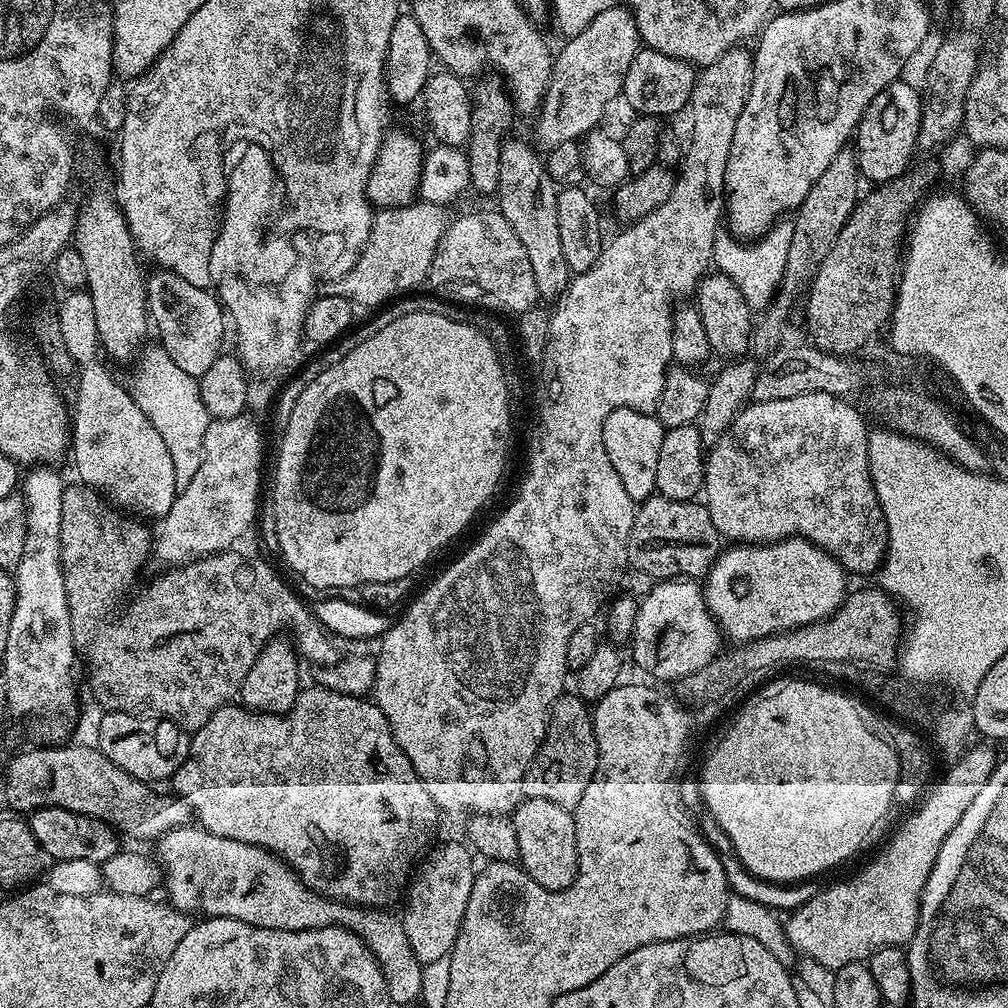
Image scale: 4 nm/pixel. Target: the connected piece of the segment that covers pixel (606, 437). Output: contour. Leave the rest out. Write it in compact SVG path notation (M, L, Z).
M633 408L610 410L606 422L602 422L602 446L606 446L606 458L610 458L610 466L614 466L618 479L632 500L643 502L656 492L658 453L662 450L665 431L652 412L639 412Z

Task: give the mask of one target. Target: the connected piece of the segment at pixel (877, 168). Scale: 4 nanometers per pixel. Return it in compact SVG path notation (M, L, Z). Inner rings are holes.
M898 79L876 95L874 102L870 102L862 114L860 125L854 133L854 151L861 177L865 181L873 180L871 183L876 186L905 175L913 163L912 155L918 152L916 143L918 130L922 126L924 102L917 85L915 88L907 84L906 80Z

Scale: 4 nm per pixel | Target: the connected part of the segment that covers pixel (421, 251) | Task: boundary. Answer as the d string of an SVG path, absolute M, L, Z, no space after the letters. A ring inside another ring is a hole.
M413 202L401 208L381 208L373 215L372 229L356 265L337 280L323 285L327 296L344 297L354 306L378 308L410 291L428 279L440 240L448 229L450 216L438 204Z

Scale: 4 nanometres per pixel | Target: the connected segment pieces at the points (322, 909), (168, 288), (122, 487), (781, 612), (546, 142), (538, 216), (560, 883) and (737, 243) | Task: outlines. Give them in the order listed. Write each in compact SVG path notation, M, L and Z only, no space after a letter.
M199 826L170 830L155 841L154 848L163 873L162 888L168 891L167 903L179 912L200 918L225 916L259 928L291 932L307 928L348 928L374 954L393 1005L416 1004L421 999L424 965L414 956L401 921L388 913L391 911L319 896L306 888L290 865L273 852L250 842L234 842L234 838L210 834Z
M155 269L152 272L147 275L144 289L148 295L148 314L154 332L160 335L159 347L174 358L178 370L186 370L186 374L198 378L206 374L210 362L222 354L220 343L224 340L225 309L208 288L194 286L172 271Z
M68 290L63 295L55 310L66 350L75 358L80 376L76 384L76 408L74 404L70 412L70 460L76 463L79 483L95 488L113 505L129 513L163 518L176 501L178 491L174 458L170 458L162 434L154 430L154 422L150 422L138 402L134 402L131 391L108 373L109 365L100 357L98 318L94 318L90 294L87 290Z
M787 536L773 544L725 547L703 577L702 587L721 633L732 642L747 642L833 616L849 591L847 579L844 568L829 552L800 536Z
M624 6L602 10L602 14L598 14L598 18L594 18L594 22L590 22L590 26L582 30L582 34L565 39L563 43L564 49L555 53L552 61L552 77L548 80L548 89L544 91L540 110L534 117L536 123L534 144L540 150L557 148L562 146L562 142L579 141L599 125L596 123L603 118L608 103L623 93L626 70L630 70L630 62L634 62L642 47L632 13Z
M505 139L500 151L500 169L495 195L500 196L498 211L510 222L510 230L518 234L518 242L526 246L530 266L534 266L534 282L541 297L558 298L566 290L570 273L558 242L558 185L550 178L541 153L524 140Z
M530 796L520 801L510 819L518 838L520 867L546 890L560 892L563 888L569 888L578 872L575 815L567 808L554 806L554 802L546 798Z
M788 222L777 223L772 231L755 242L738 240L731 234L720 234L714 242L712 262L721 273L732 280L752 310L763 310L772 303L780 282L784 279L790 238L794 238L794 230Z

